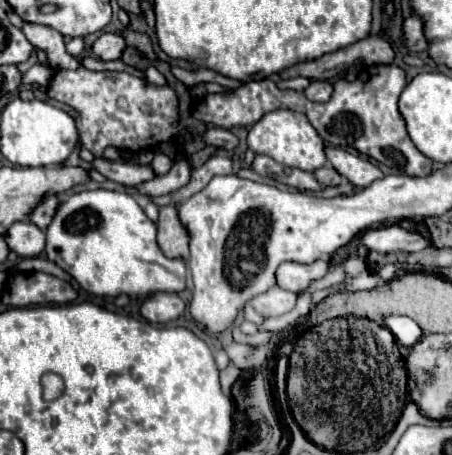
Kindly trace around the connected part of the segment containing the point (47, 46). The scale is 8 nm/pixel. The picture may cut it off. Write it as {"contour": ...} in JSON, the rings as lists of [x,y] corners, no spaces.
{"contour":[[[25,22],[21,30],[35,48],[39,48],[47,54],[47,62],[53,70],[57,70],[57,66],[59,68],[73,68],[73,70],[81,66],[73,56],[67,54],[65,44],[63,44],[63,36],[57,30],[53,30],[49,26],[41,26],[41,24],[29,24],[29,22]]]}

